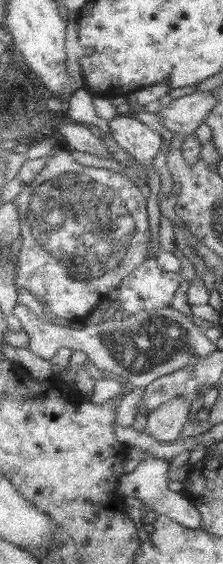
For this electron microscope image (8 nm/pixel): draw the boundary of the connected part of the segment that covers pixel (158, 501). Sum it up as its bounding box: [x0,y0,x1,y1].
[117,457,202,529]

